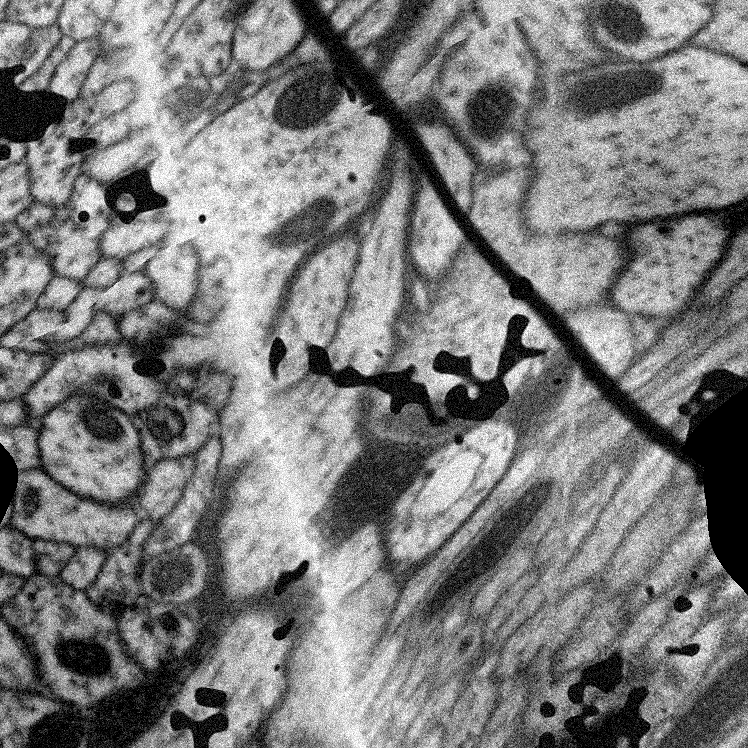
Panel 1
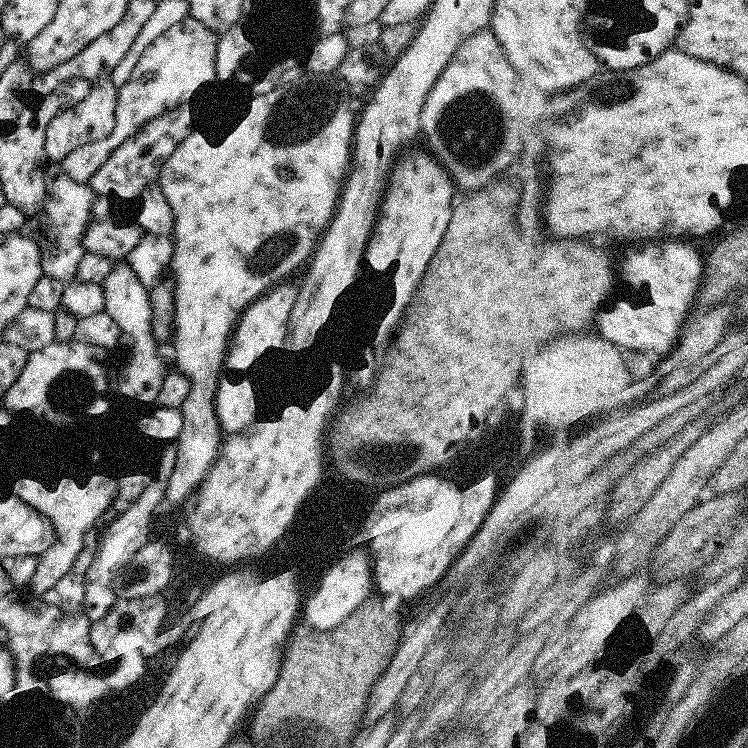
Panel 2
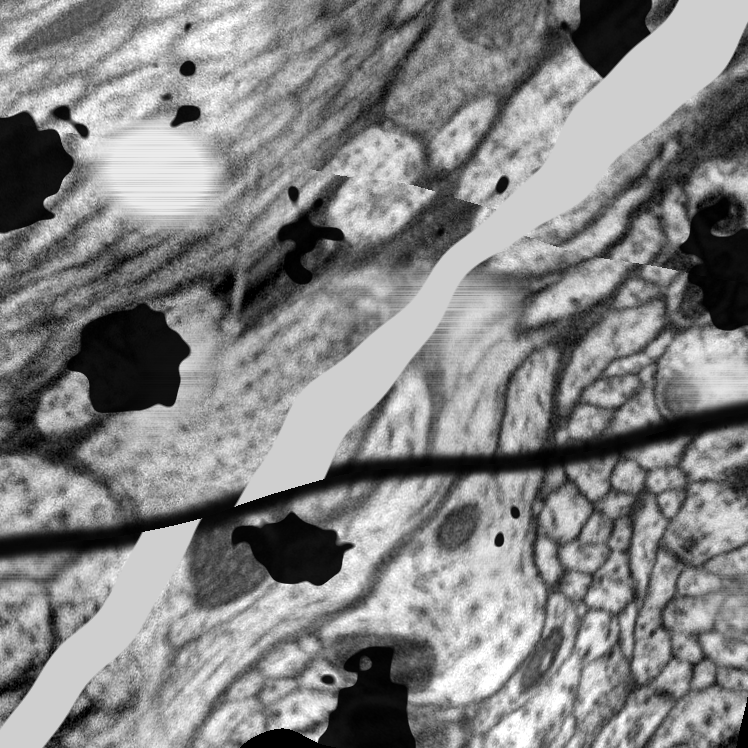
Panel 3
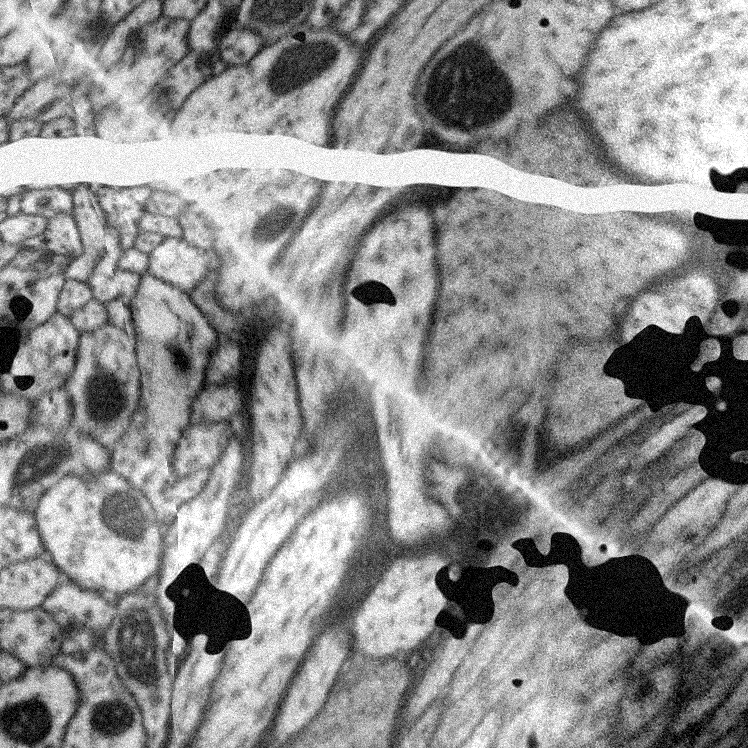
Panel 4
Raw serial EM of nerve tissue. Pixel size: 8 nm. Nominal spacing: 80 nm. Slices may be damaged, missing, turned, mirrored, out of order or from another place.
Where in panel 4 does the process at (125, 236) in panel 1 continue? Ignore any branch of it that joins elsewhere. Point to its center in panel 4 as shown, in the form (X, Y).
(167, 227)

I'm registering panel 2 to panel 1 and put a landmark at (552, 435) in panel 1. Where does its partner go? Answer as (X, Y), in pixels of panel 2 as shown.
(540, 473)

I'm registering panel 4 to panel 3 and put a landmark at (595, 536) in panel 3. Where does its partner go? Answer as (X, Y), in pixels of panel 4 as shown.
(138, 238)

